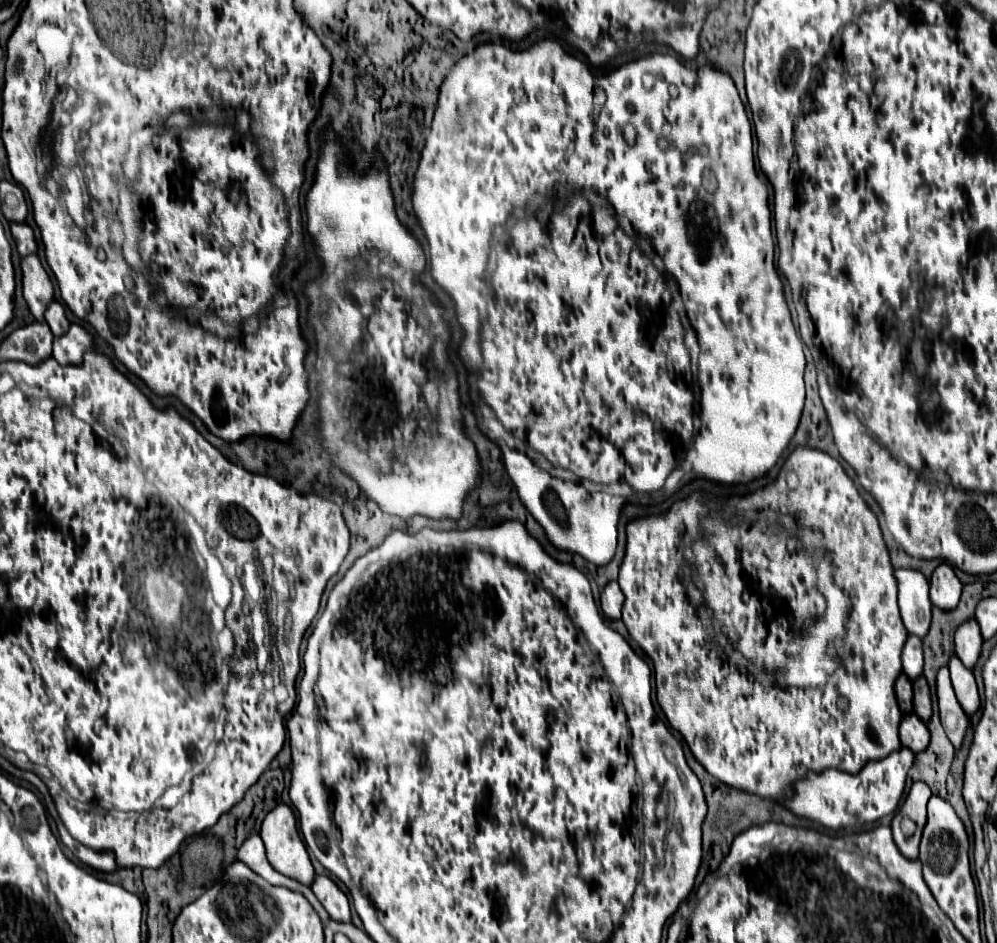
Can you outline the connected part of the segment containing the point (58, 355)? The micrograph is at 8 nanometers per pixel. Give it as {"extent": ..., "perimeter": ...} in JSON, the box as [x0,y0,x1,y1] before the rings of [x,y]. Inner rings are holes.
{"extent":[52,325,96,365],"perimeter":[[[72,325],[66,335],[54,339],[52,357],[60,365],[80,365],[84,353],[94,347],[96,347],[94,335],[90,331],[86,331],[82,325]]]}

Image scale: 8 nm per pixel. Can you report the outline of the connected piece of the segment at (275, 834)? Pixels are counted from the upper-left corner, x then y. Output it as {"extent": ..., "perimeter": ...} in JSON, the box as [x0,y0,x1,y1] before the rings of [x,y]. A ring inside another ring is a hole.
{"extent":[260,803,316,885],"perimeter":[[[278,803],[268,815],[266,819],[262,821],[262,829],[260,829],[260,837],[266,845],[266,857],[270,861],[270,865],[280,871],[282,875],[286,877],[292,877],[304,885],[312,885],[316,873],[314,873],[314,867],[312,867],[312,861],[310,861],[310,855],[306,851],[306,845],[298,833],[298,821],[296,821],[296,815],[294,811],[284,805],[284,803]]]}

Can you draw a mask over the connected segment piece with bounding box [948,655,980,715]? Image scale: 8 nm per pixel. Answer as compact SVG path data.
M956 655L950 659L948 669L950 669L952 685L954 685L954 691L956 691L956 697L962 705L962 709L968 715L974 715L980 707L980 693L978 693L974 673L968 667L964 667L964 663Z

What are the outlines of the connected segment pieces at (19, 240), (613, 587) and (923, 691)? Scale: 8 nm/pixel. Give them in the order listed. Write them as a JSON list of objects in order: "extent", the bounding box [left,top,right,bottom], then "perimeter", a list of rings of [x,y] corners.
[{"extent":[10,223,38,257],"perimeter":[[[12,223],[10,231],[12,231],[12,237],[16,239],[16,247],[18,247],[18,253],[22,257],[34,255],[38,251],[38,243],[36,243],[36,237],[34,237],[34,231],[32,231],[30,225],[26,225],[26,223]]]},{"extent":[600,581,624,619],"perimeter":[[[616,581],[608,583],[602,591],[602,599],[600,599],[600,607],[604,611],[604,615],[608,619],[620,619],[620,609],[622,609],[622,603],[624,603],[624,595],[618,587]]]},{"extent":[914,675,932,723],"perimeter":[[[920,675],[914,681],[914,713],[928,723],[932,717],[932,697],[930,697],[930,687],[924,675]]]}]

